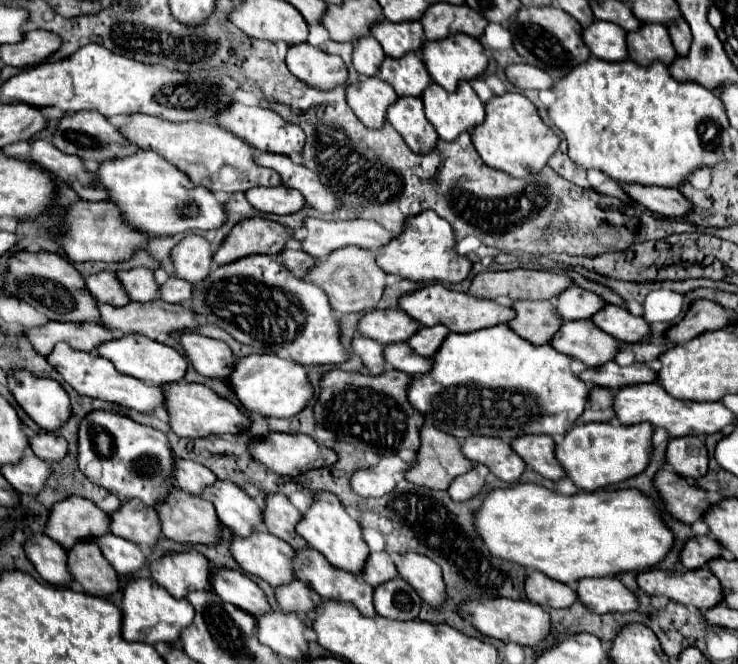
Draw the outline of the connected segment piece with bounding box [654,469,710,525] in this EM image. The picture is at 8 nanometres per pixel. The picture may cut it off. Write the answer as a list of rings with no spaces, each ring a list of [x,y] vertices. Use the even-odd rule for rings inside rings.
[[[660,469],[654,475],[654,487],[664,503],[666,513],[686,525],[698,521],[710,505],[706,499],[706,491],[688,485],[688,481],[674,471]]]

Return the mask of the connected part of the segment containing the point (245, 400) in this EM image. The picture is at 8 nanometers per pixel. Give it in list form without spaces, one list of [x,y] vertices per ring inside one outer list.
[[[254,353],[238,359],[236,367],[230,373],[230,387],[246,411],[260,413],[264,417],[294,417],[306,407],[312,397],[312,387],[308,383],[304,367],[274,353]]]

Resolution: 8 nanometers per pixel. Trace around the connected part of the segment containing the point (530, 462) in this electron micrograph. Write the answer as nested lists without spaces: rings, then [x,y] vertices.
[[[522,435],[510,441],[512,451],[516,451],[524,463],[546,479],[562,479],[564,469],[554,459],[554,441],[548,435]]]

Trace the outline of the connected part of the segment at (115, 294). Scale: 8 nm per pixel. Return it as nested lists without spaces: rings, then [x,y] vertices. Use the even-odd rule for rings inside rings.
[[[110,271],[94,273],[94,275],[86,277],[84,281],[86,281],[86,289],[90,291],[90,295],[100,303],[108,303],[112,307],[122,307],[130,301],[130,297],[120,287],[116,275]]]

